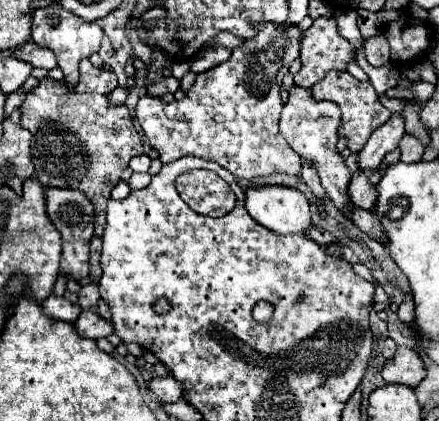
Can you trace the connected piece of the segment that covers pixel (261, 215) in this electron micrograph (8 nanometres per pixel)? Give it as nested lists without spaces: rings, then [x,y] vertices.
[[[288,186],[248,188],[246,210],[262,226],[278,234],[304,234],[310,222],[308,198]]]

